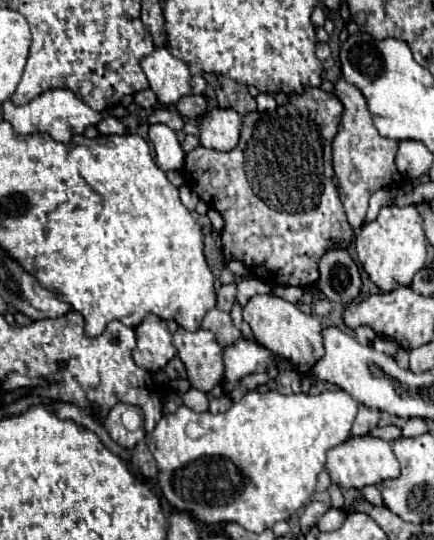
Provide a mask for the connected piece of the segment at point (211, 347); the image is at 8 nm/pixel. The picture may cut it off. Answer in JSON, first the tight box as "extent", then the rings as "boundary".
{"extent":[174,328,224,392],"boundary":[[[178,328],[174,332],[174,346],[186,366],[190,384],[200,392],[210,392],[224,378],[222,346],[210,330],[190,332]]]}

